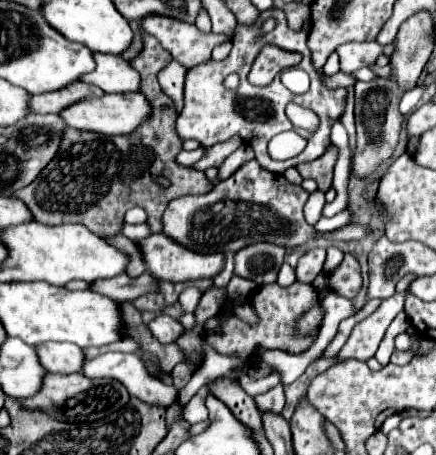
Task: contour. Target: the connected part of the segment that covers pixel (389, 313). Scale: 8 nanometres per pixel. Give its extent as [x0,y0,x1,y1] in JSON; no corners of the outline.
[337,293,405,361]

